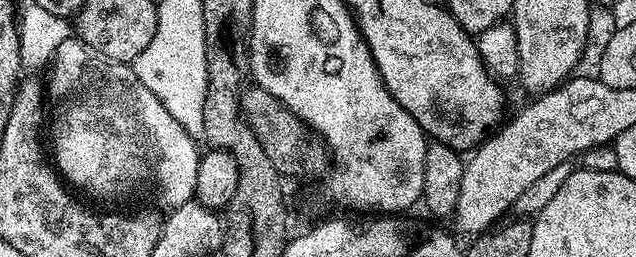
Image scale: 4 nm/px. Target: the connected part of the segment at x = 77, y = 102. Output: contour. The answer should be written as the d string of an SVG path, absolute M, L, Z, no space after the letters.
M71 35L63 43L59 43L57 52L51 58L52 65L53 70L49 73L49 85L47 81L47 93L48 96L49 93L53 96L53 117L57 120L57 149L61 152L59 169L66 182L72 185L73 181L72 188L74 190L82 189L83 192L89 192L91 196L98 197L101 201L113 201L116 197L123 196L128 189L135 188L137 184L143 184L144 177L146 177L149 181L157 181L157 189L169 207L185 205L188 201L194 200L193 180L201 158L201 153L193 150L195 138L187 135L183 131L183 127L179 127L175 123L175 119L171 119L171 111L167 111L167 107L163 107L163 103L159 103L159 99L155 99L155 95L151 95L151 91L147 91L147 87L143 87L143 83L139 83L139 79L133 76L132 68L126 62L108 61L99 51L95 51L95 47L83 43L80 37Z

